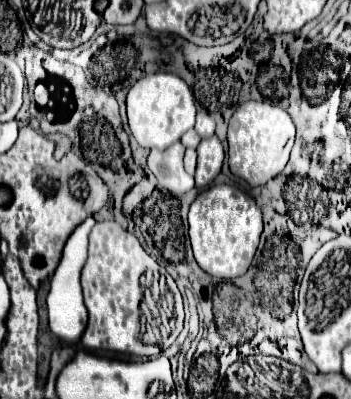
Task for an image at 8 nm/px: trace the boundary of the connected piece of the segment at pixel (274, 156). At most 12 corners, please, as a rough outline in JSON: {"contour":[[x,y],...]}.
{"contour":[[277,104],[235,110],[229,170],[263,186],[285,168],[295,124]]}

